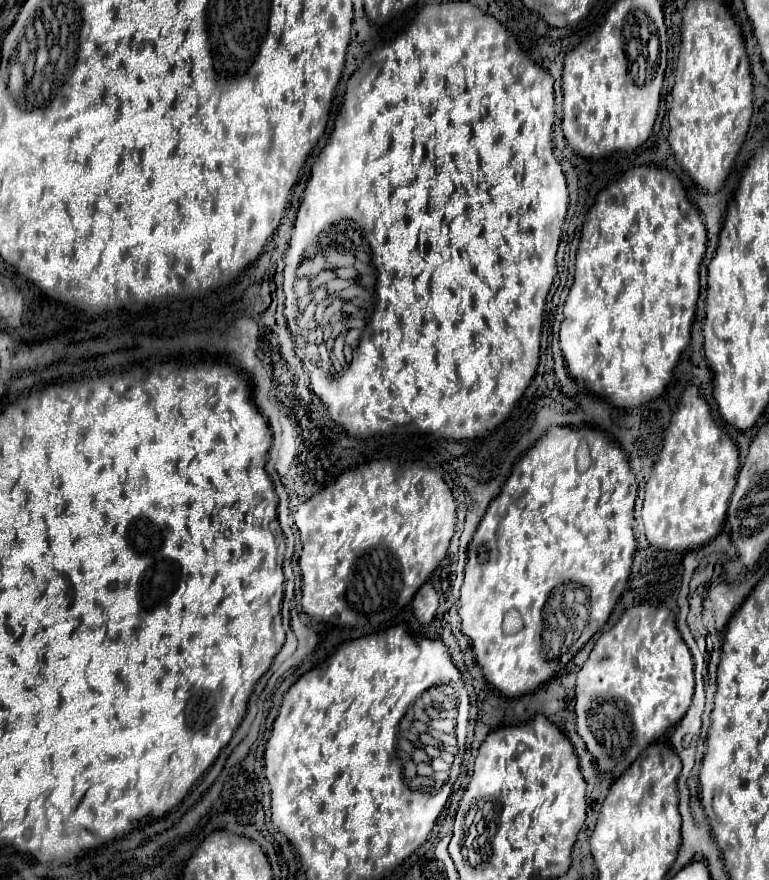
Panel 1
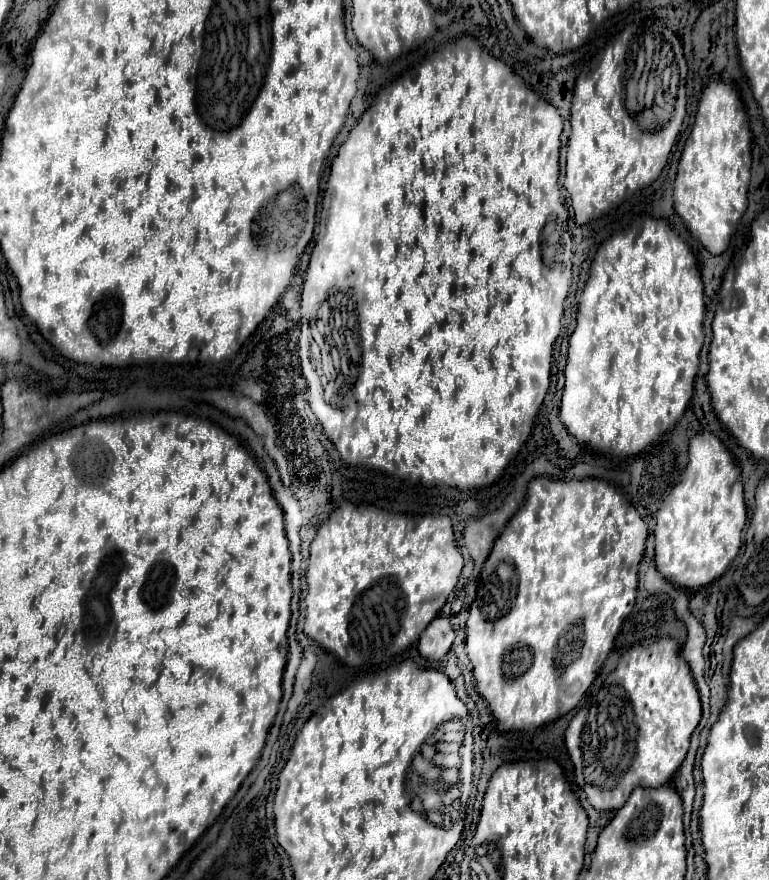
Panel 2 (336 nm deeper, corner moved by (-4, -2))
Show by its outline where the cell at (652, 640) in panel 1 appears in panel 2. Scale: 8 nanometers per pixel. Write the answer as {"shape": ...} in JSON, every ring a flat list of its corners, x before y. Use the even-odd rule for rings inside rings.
{"shape":[[660,637,660,639,656,639,656,641,650,643,650,645,640,645,640,643,632,645,632,647,620,657,616,669,606,675,604,691,598,691,596,701,586,701,586,703,578,709,578,713,572,717,572,721,570,721,568,729,566,729,566,747,568,747,568,755,570,755,572,763,574,763,576,783,578,783,578,787,586,793,590,805,596,807,596,809,600,809,600,811,616,811,616,809,620,809,620,807,626,803,626,799,630,797,630,793,632,793,634,787,638,787,638,785,640,785,640,787,660,787,660,785,668,783,668,781,672,779,672,775,680,769,680,765,682,765,682,761,684,761,684,757,686,757,686,751,688,751,688,745,690,745,690,737,692,737,692,733,694,733,694,729,696,729,700,717,702,717,700,693,698,693,698,689,696,689,696,683,692,681,692,673,690,673,690,669,688,669,688,663,682,659,678,641,676,641,674,637]]}

